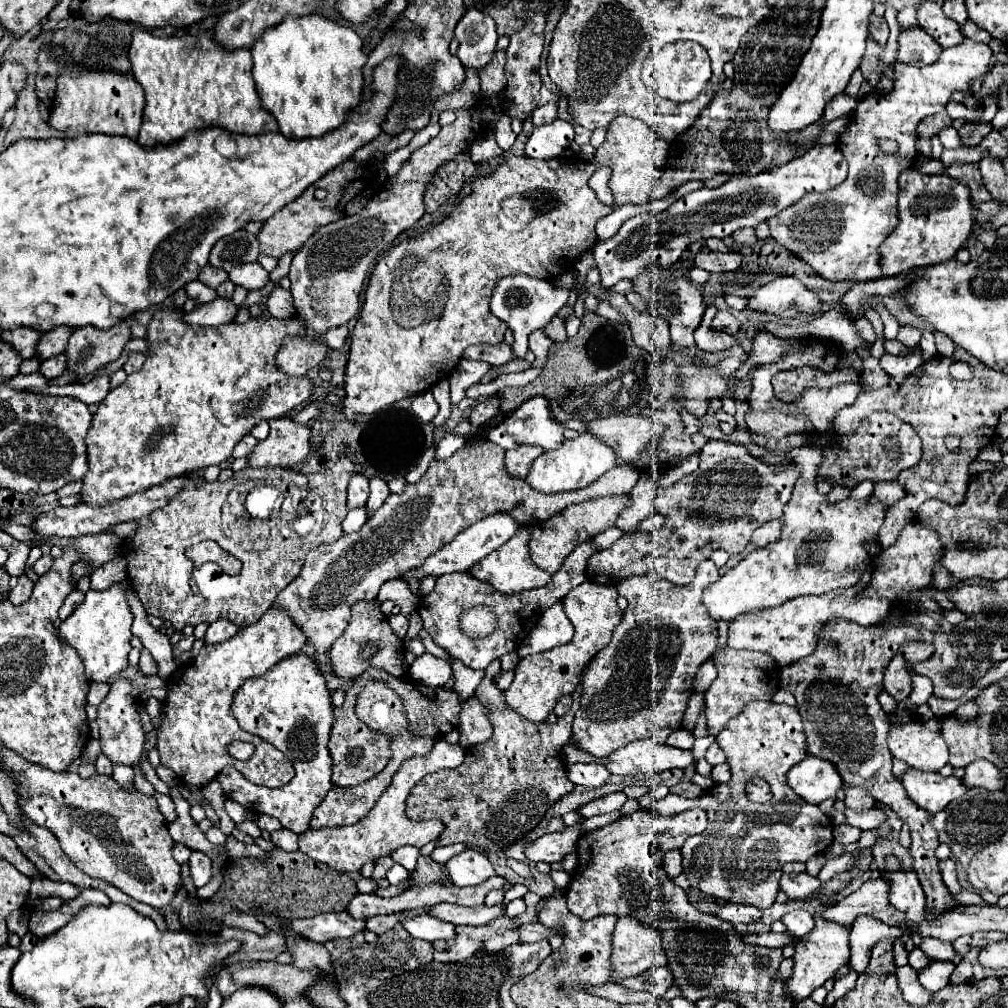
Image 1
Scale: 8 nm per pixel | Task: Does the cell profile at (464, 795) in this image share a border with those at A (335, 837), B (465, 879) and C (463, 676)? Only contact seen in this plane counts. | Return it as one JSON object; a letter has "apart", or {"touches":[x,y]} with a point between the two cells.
{"A":{"touches":[417,784]},"B":{"touches":[482,852]},"C":{"touches":[479,682]}}

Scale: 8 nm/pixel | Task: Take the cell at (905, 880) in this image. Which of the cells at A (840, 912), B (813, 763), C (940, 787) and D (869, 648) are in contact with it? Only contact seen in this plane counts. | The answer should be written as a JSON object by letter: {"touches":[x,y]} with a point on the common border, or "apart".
{"A":{"touches":[889,899]},"B":"apart","C":"apart","D":{"touches":[922,890]}}

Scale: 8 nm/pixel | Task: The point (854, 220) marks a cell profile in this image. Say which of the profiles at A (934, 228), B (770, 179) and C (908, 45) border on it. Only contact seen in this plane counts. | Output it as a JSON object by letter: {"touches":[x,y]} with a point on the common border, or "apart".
{"A":{"touches":[895,226]},"B":{"touches":[819,192]},"C":{"touches":[922,65]}}

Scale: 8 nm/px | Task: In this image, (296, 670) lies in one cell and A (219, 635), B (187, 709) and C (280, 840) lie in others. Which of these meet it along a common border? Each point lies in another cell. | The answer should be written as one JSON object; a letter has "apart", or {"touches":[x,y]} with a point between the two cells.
{"A":"apart","B":{"touches":[261,784]},"C":{"touches":[291,830]}}

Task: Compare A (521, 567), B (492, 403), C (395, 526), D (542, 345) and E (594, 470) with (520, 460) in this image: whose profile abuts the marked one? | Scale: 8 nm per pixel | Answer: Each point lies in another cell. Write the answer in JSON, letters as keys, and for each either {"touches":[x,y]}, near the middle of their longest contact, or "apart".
{"A":"apart","B":"apart","C":{"touches":[509,471]},"D":"apart","E":{"touches":[532,463]}}

